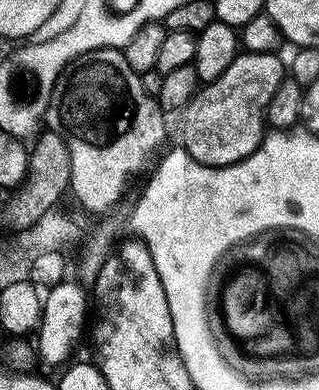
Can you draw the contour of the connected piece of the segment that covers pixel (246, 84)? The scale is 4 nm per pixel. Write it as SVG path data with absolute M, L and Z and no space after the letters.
M244 51L237 53L234 61L214 81L203 84L197 90L194 98L189 101L179 116L180 119L180 139L182 150L190 153L194 161L198 161L207 167L229 167L254 153L258 145L266 134L265 111L270 105L270 99L274 97L275 90L286 78L286 63L281 56L276 53L254 53Z

